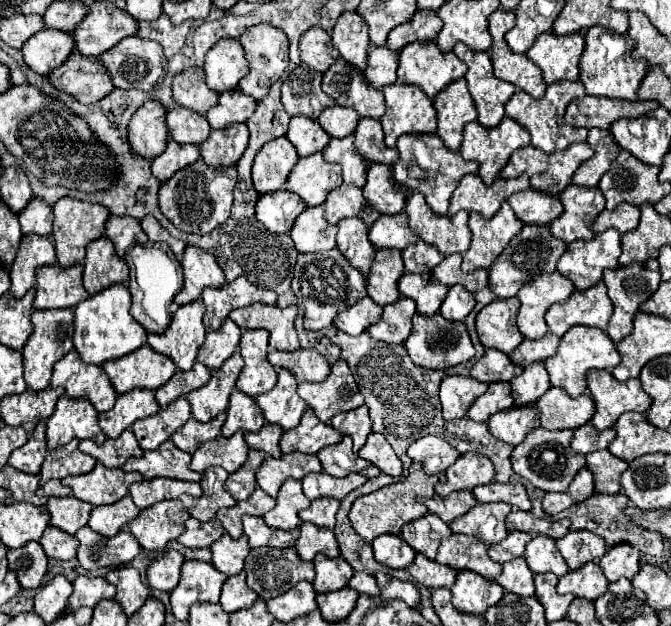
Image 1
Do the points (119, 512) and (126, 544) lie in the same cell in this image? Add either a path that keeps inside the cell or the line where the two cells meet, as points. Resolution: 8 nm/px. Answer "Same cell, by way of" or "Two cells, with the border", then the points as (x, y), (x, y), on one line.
Two cells, with the border (88, 525), (95, 532), (106, 537), (113, 537), (117, 532), (127, 528)

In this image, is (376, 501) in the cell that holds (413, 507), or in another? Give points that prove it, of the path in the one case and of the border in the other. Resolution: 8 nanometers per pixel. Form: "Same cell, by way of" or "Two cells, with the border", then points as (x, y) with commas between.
Same cell, by way of (394, 507)

